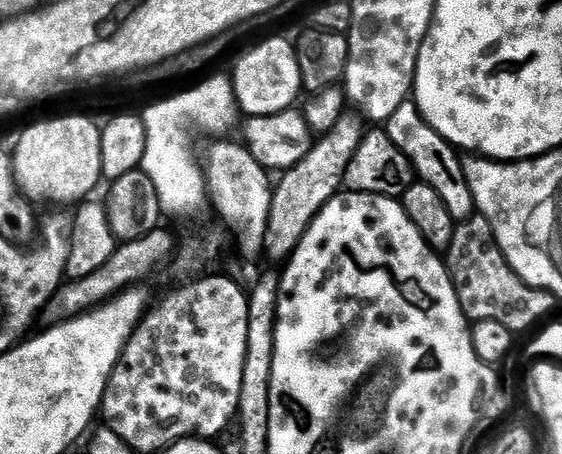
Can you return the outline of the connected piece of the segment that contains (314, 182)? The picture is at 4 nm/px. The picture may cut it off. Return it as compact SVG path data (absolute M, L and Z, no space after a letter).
M355 117L352 118L342 119L317 146L316 143L309 145L306 156L298 160L298 164L288 167L279 175L280 183L275 183L272 192L268 231L264 236L264 250L277 264L283 263L292 255L292 249L300 241L314 216L341 189L344 169L362 137L359 126L361 123Z

